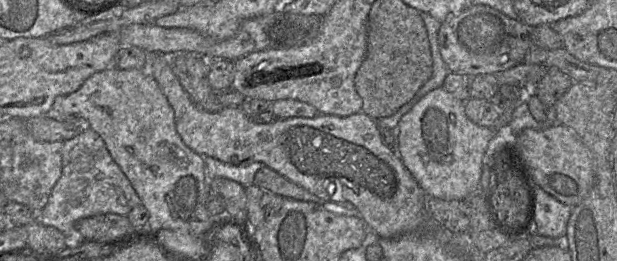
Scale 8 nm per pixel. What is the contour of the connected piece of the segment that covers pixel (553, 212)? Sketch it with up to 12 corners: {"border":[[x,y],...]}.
{"border":[[534,182],[531,232],[563,238],[572,207]]}

